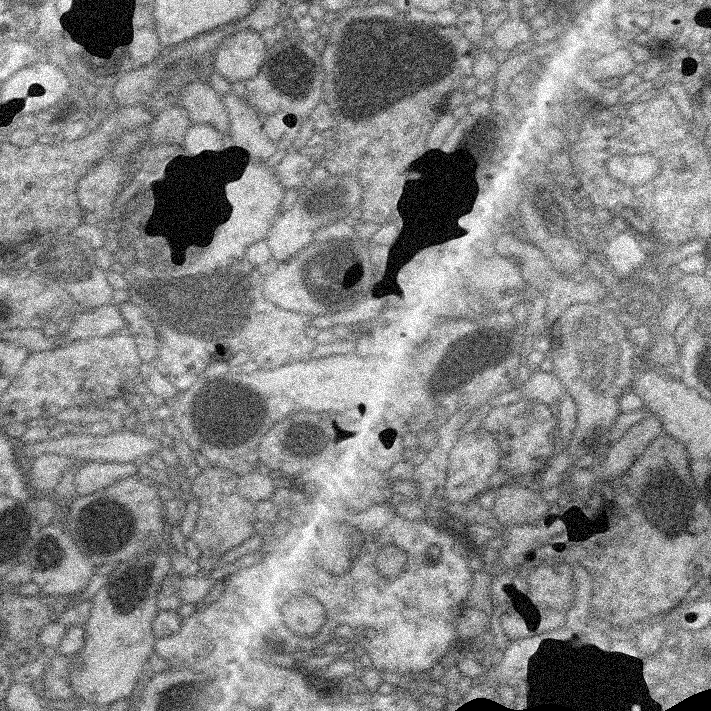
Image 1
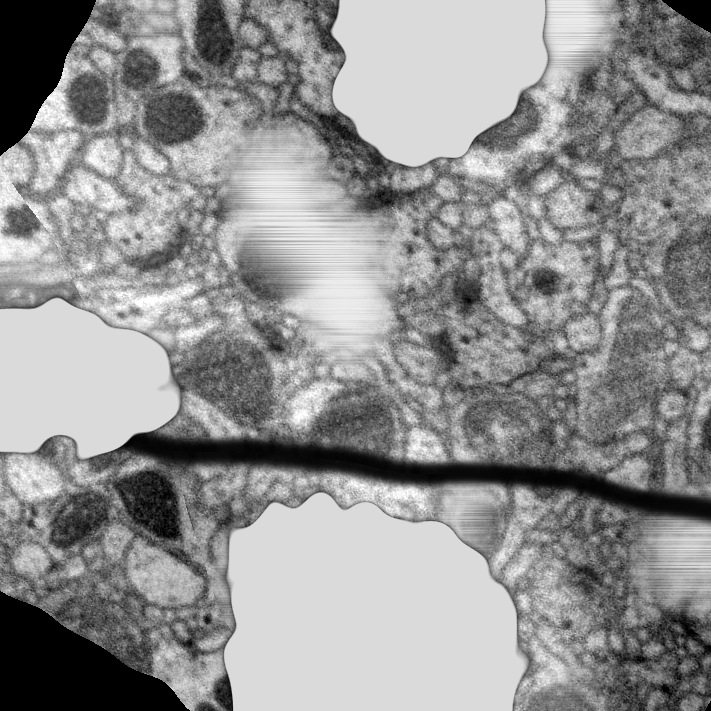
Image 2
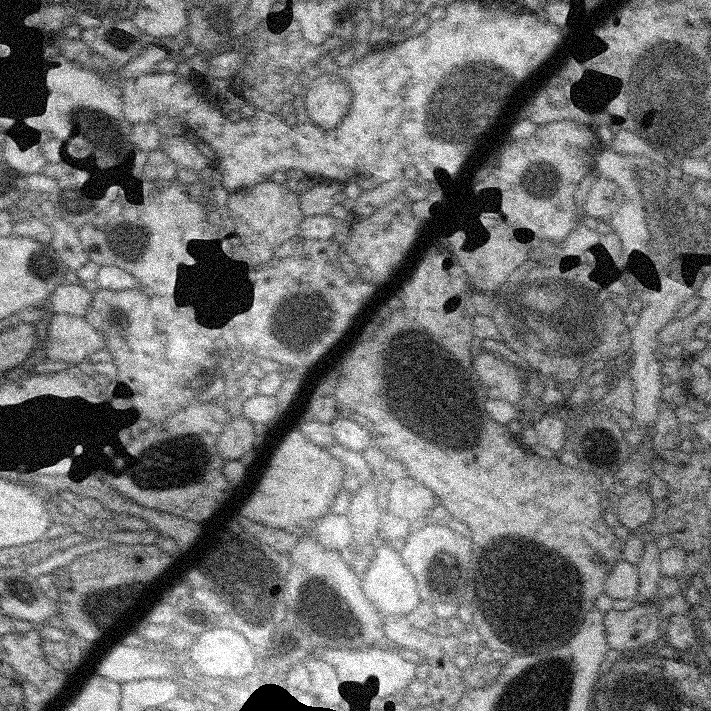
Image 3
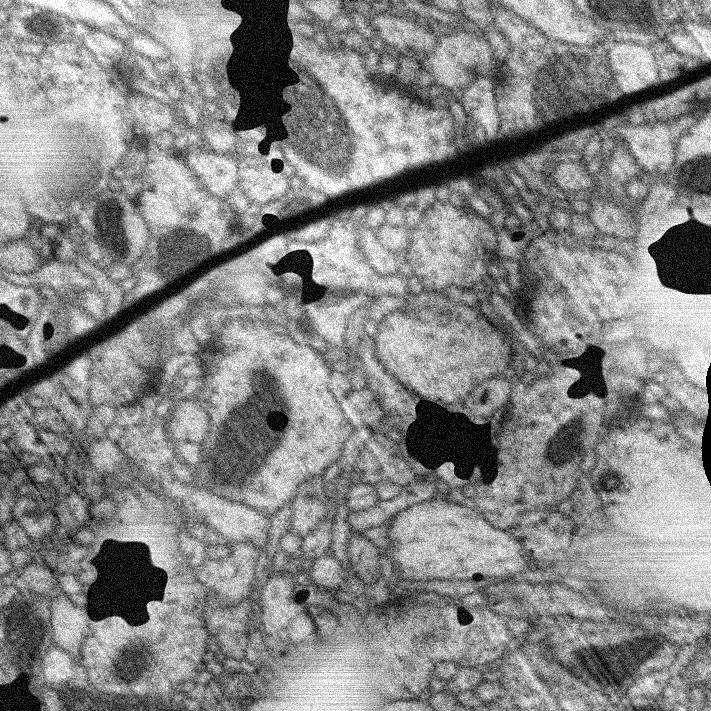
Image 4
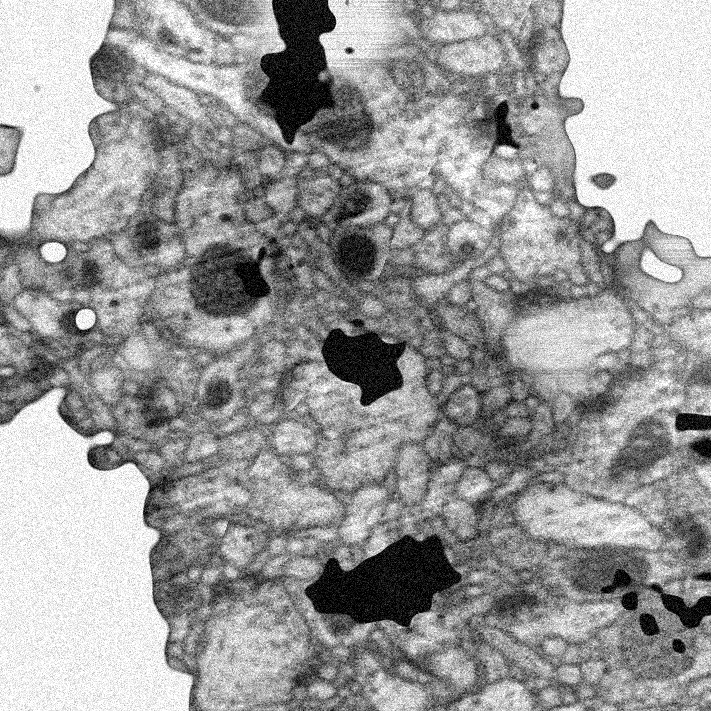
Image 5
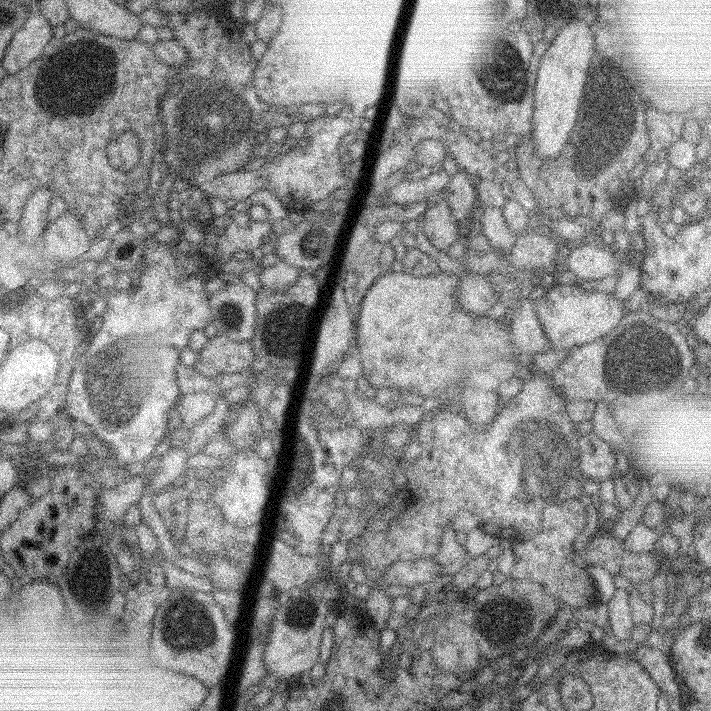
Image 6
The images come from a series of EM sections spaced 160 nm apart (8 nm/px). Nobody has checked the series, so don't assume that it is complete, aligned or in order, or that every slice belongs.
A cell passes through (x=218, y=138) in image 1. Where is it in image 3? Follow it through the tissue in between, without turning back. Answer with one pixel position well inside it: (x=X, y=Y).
(x=334, y=532)

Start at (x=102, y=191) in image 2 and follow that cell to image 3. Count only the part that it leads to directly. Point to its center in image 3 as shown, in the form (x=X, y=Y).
(x=69, y=338)

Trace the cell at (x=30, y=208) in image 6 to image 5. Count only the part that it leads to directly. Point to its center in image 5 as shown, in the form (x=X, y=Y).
(x=442, y=28)

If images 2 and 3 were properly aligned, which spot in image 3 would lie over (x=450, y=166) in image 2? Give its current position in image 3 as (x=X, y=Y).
(x=445, y=162)

